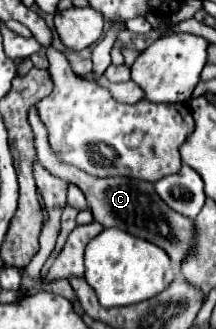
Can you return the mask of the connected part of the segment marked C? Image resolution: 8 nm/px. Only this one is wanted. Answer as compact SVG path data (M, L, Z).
M35 105L29 109L29 125L31 125L33 135L35 135L35 151L37 151L37 157L39 157L41 165L45 165L45 169L51 169L51 173L55 177L61 177L67 183L73 181L85 193L87 203L89 203L97 223L101 223L105 229L115 227L115 229L127 231L135 237L153 241L155 245L165 249L165 253L169 253L169 259L173 261L173 267L181 265L181 257L185 257L185 249L189 249L189 235L193 233L193 225L187 217L181 217L177 211L169 209L161 201L161 197L157 197L157 193L153 189L153 183L131 179L131 177L105 177L105 179L91 177L85 171L77 169L75 165L63 163L61 157L49 145L47 129L45 129L43 121L39 119L39 113L37 113Z

